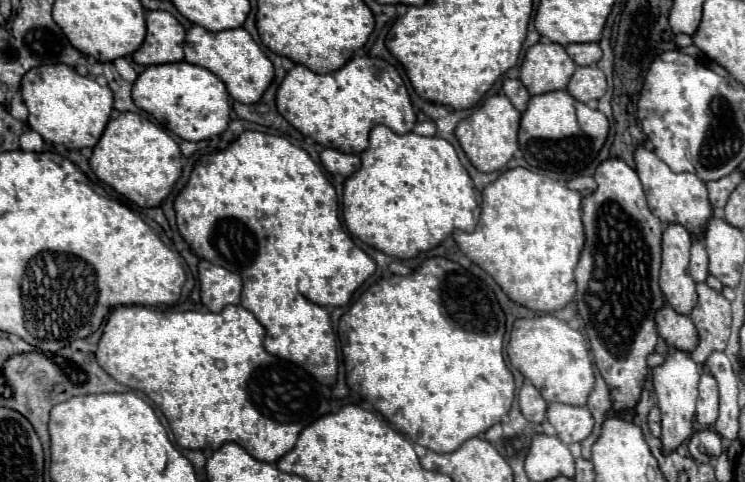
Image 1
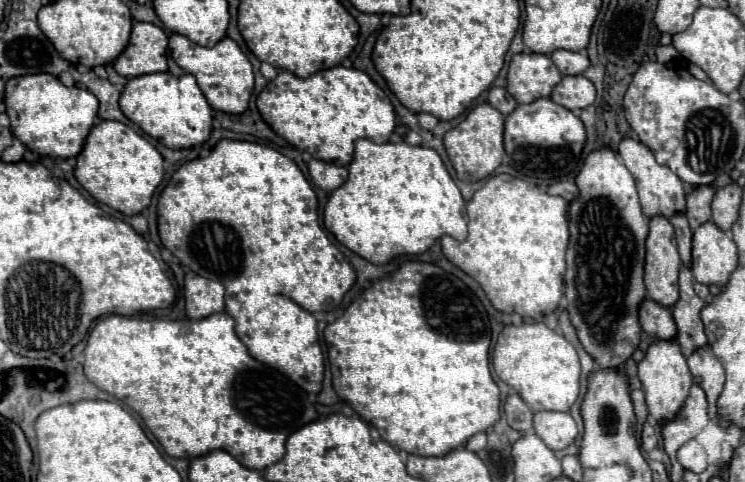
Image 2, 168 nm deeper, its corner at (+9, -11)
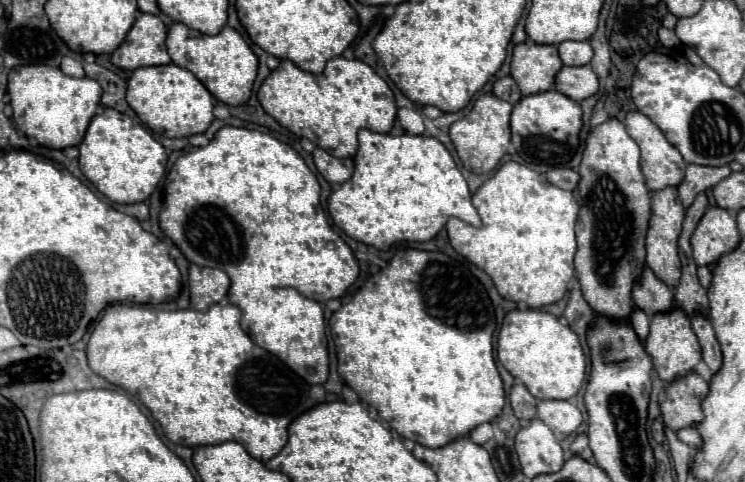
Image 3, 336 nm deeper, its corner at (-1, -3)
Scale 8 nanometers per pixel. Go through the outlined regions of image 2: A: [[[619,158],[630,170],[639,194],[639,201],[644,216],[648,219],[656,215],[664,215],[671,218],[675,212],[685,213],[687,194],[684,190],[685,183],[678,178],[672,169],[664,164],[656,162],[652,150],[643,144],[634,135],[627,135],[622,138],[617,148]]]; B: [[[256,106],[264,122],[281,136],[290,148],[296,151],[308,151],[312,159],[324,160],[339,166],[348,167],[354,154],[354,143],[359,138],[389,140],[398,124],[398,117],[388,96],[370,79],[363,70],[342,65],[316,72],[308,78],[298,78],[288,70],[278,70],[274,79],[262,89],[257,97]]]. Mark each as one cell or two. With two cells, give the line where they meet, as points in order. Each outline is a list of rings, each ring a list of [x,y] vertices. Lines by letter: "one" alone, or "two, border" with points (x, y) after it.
A: one
B: one

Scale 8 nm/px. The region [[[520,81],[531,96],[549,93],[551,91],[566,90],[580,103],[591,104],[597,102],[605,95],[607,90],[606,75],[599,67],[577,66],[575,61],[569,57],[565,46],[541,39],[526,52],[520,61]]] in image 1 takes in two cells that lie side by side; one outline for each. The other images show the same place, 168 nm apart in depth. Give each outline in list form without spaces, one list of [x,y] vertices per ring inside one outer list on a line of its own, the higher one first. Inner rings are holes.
[[[541,39],[520,61],[520,81],[531,96],[566,90],[578,67],[565,46]]]
[[[588,65],[575,69],[566,91],[580,103],[591,104],[591,99],[597,102],[605,95],[607,87],[605,73],[599,67]]]

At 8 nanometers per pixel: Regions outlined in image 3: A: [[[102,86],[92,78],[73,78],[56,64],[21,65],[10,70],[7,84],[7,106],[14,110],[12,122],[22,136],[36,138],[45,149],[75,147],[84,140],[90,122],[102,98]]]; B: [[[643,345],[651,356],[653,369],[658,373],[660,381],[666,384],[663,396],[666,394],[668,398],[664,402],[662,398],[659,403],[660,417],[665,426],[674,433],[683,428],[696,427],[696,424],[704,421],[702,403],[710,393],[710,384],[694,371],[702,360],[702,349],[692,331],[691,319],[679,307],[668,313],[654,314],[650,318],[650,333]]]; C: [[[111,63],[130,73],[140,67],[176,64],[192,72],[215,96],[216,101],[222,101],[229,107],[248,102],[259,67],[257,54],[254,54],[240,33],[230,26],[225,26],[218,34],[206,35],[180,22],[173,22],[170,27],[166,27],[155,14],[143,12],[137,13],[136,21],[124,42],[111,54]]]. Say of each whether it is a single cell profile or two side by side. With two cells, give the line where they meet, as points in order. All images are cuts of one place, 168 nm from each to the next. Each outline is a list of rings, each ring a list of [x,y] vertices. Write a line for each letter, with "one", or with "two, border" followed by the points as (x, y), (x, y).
A: one
B: two, border (693, 371), (677, 377), (666, 386)
C: two, border (169, 27), (165, 38), (165, 46), (172, 62)

